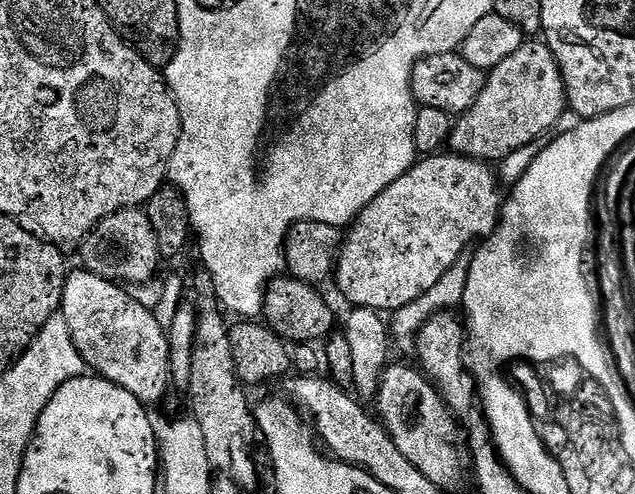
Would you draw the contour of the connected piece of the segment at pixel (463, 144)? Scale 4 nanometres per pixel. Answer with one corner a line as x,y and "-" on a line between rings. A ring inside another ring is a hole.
542,39
524,40
523,45
517,47
513,55
509,55
509,59
501,59
501,63
497,63
497,67
486,74
483,90
481,95
477,95
473,107
469,107
469,111
462,113
452,124
450,152
461,157
472,157
478,161
500,163
518,148
533,143
539,136
545,134
545,131
555,127
557,119
560,119
562,113
568,109
563,76
553,51

